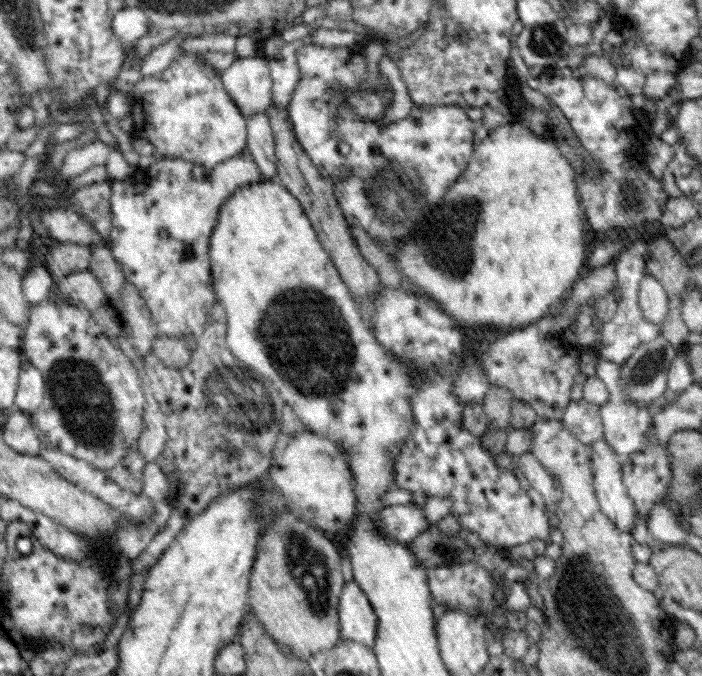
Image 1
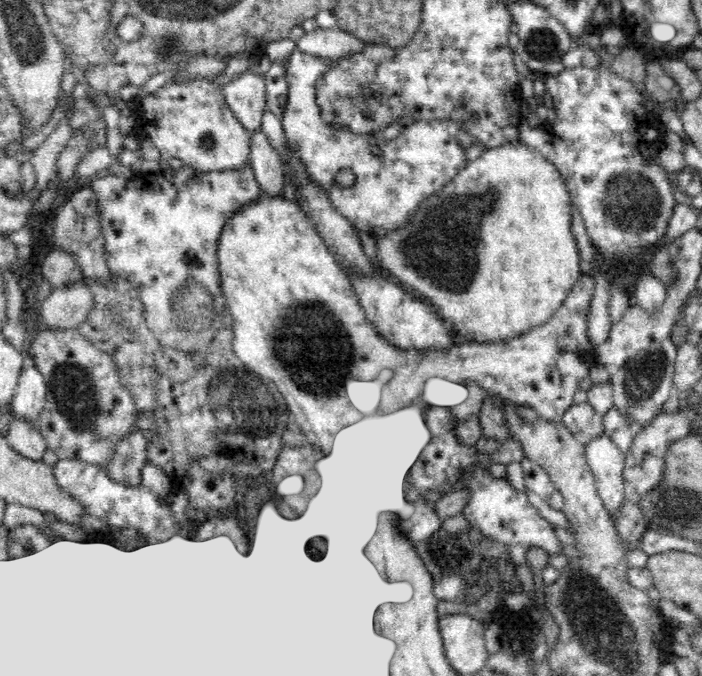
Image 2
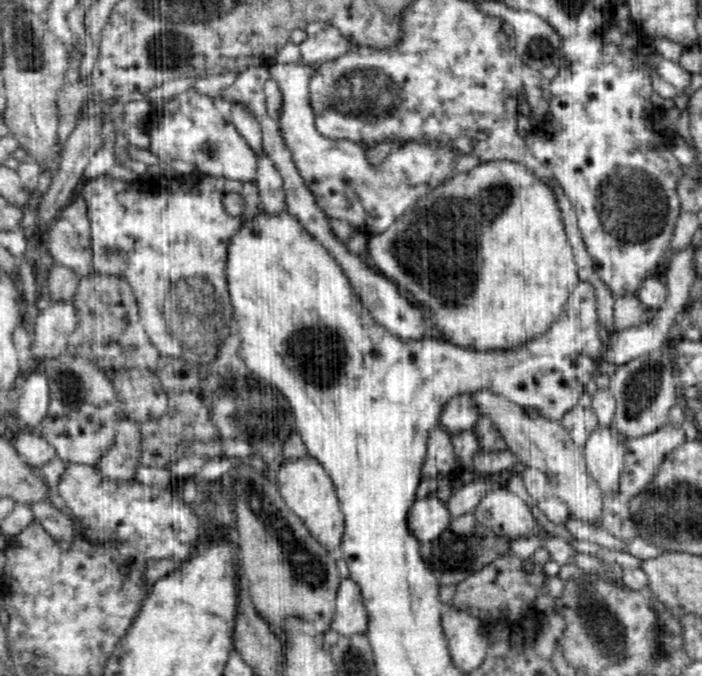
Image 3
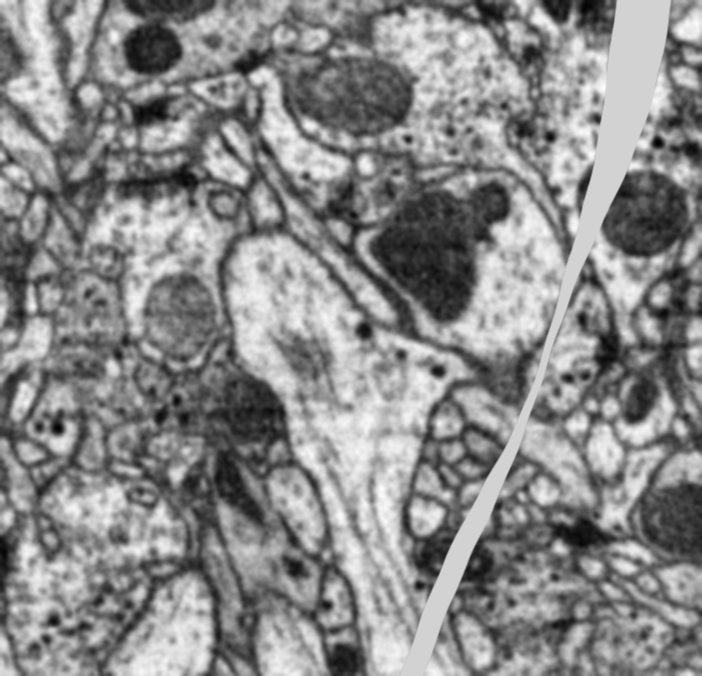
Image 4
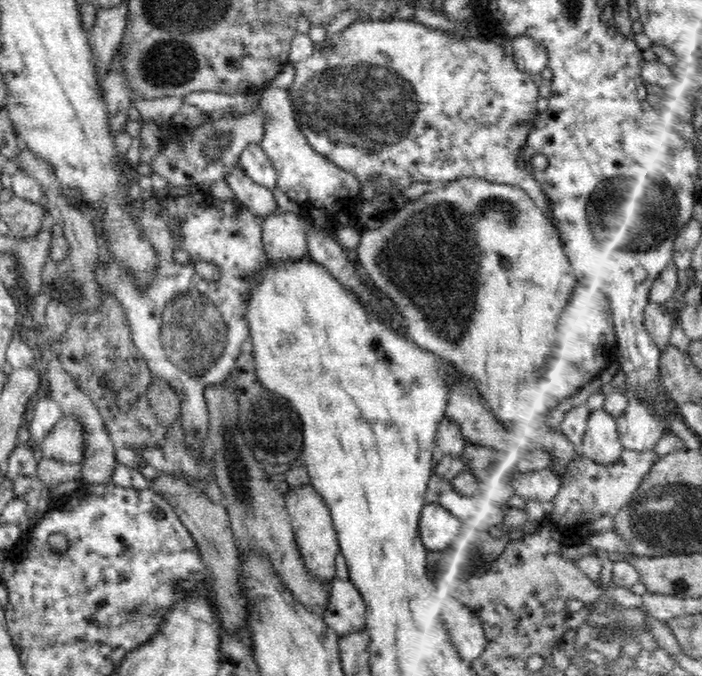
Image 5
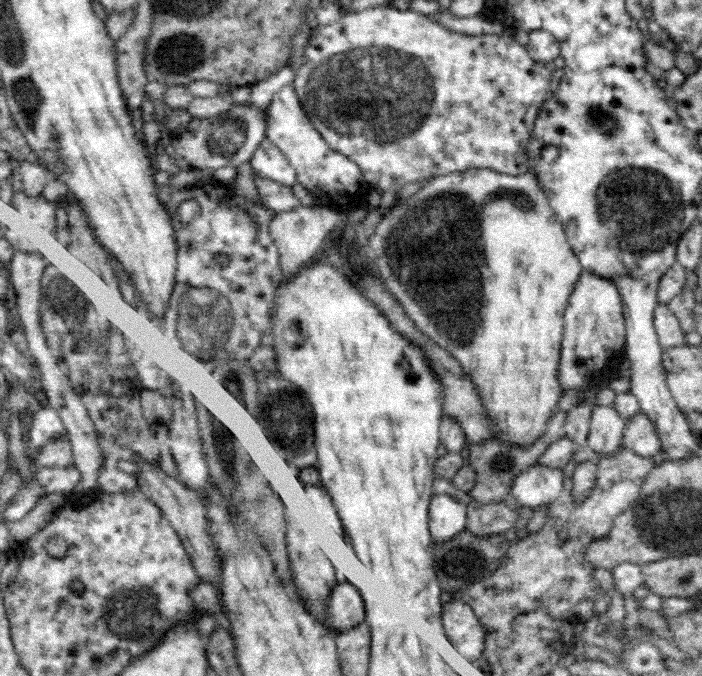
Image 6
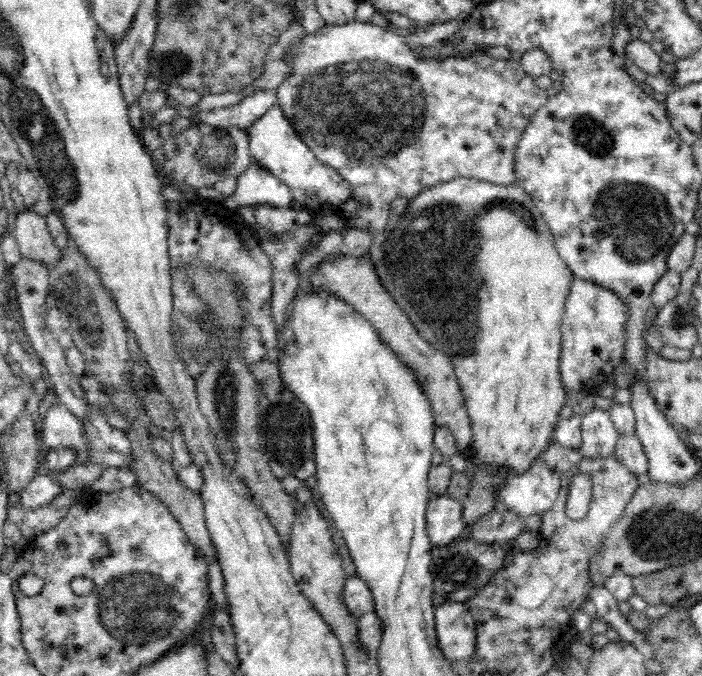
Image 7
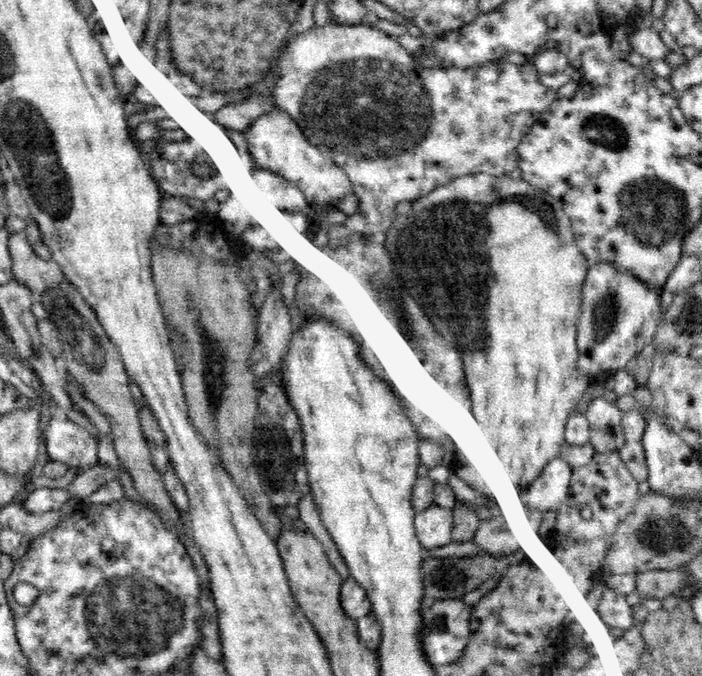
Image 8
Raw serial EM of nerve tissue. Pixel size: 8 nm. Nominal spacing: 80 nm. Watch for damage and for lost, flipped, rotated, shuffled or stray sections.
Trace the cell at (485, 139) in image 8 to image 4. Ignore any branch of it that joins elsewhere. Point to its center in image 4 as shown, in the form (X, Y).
(426, 85)

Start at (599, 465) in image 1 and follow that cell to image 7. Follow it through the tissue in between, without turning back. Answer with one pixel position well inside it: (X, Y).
(600, 436)

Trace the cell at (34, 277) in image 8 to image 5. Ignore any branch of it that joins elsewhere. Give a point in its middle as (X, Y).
(24, 219)

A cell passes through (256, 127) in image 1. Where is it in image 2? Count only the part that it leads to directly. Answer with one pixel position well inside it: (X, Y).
(269, 170)

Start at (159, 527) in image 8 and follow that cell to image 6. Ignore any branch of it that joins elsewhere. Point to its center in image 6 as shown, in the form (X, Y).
(136, 575)

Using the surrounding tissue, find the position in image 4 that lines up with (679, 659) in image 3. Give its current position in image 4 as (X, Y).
(701, 666)

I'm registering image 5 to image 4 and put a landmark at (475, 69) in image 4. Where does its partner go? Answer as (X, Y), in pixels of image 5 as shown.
(477, 76)

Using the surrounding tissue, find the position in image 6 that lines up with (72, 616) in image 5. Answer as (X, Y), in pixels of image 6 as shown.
(69, 616)

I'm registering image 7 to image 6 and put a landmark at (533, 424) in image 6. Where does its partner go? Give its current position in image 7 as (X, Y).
(528, 430)

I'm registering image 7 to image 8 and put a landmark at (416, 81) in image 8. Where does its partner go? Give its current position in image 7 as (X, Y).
(411, 85)

